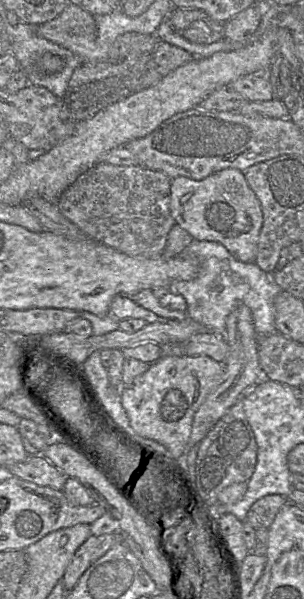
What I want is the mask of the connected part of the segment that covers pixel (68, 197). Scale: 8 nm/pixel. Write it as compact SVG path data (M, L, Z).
M100 163L81 174L56 201L60 213L88 239L132 257L157 258L175 225L169 210L170 182L164 173L140 166Z

